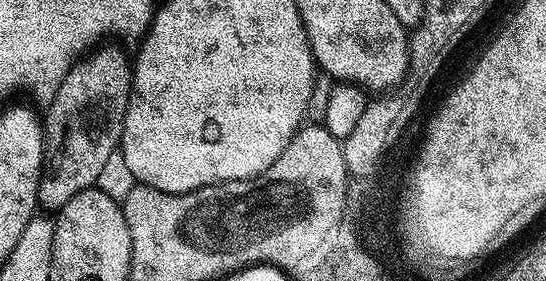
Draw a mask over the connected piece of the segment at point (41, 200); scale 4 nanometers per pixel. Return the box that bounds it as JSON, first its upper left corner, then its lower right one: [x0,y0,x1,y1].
[37,47,133,210]

